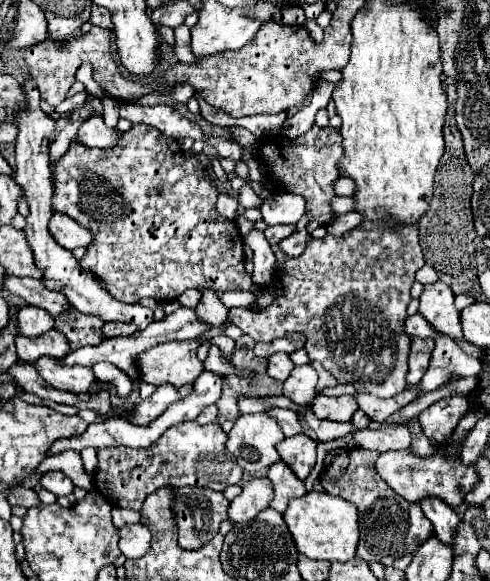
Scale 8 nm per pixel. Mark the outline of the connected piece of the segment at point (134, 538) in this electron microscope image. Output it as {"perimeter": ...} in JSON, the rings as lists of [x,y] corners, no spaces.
{"perimeter":[[[127,524],[119,532],[119,550],[125,558],[141,558],[149,552],[151,532],[143,524]]]}

